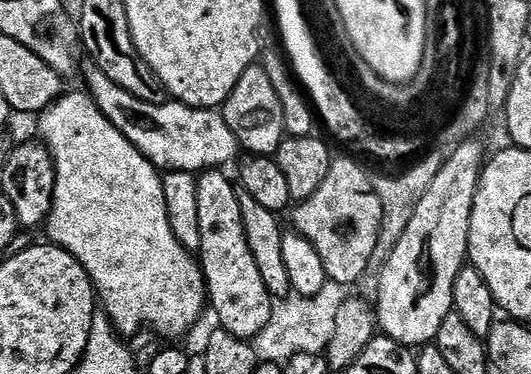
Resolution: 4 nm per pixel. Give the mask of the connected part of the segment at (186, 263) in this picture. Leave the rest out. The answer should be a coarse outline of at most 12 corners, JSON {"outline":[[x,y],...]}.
{"outline":[[87,93],[39,116],[46,232],[121,336],[184,335],[204,274],[161,172]]}

